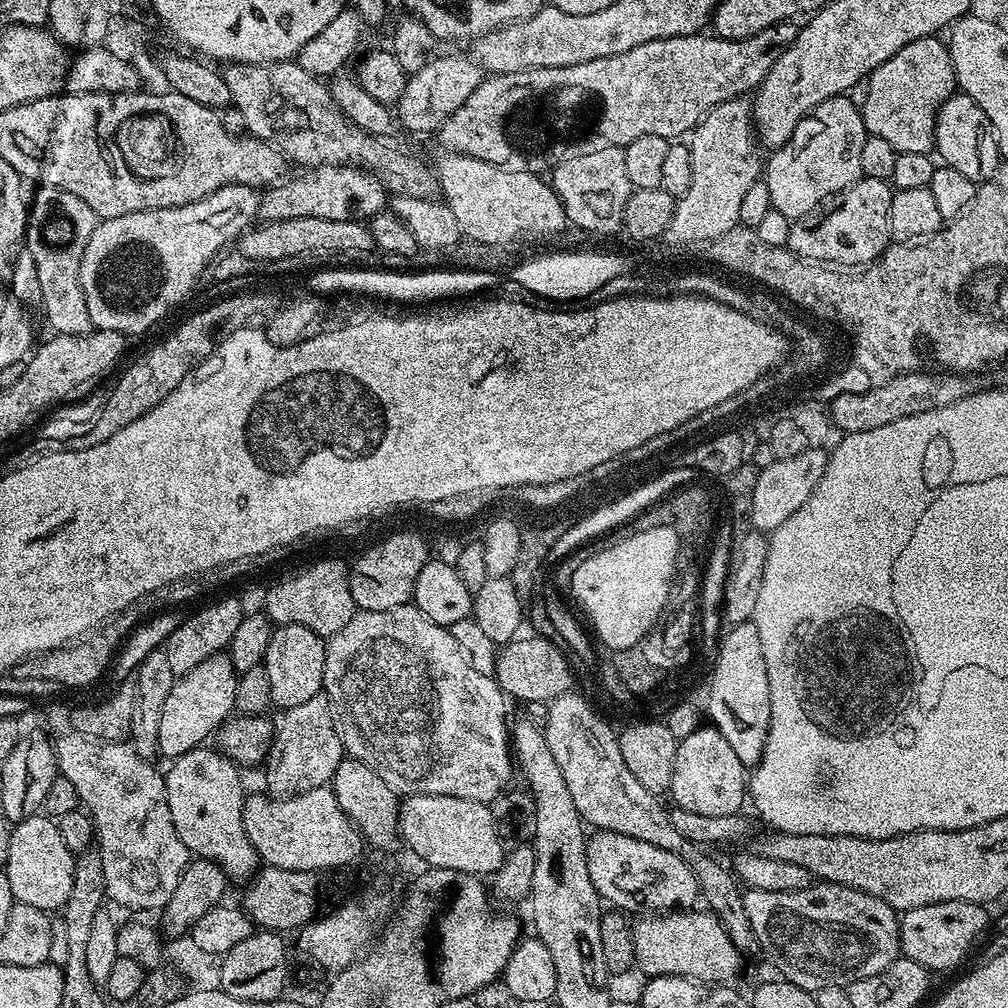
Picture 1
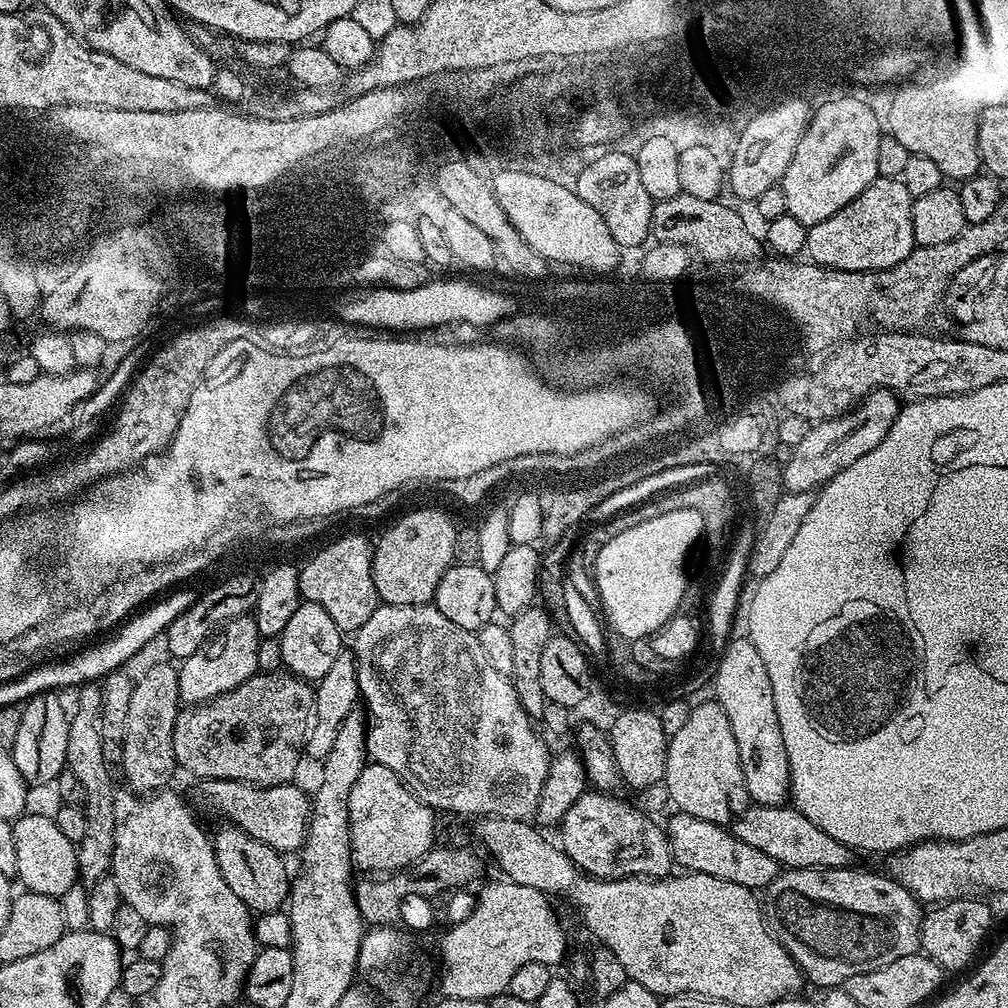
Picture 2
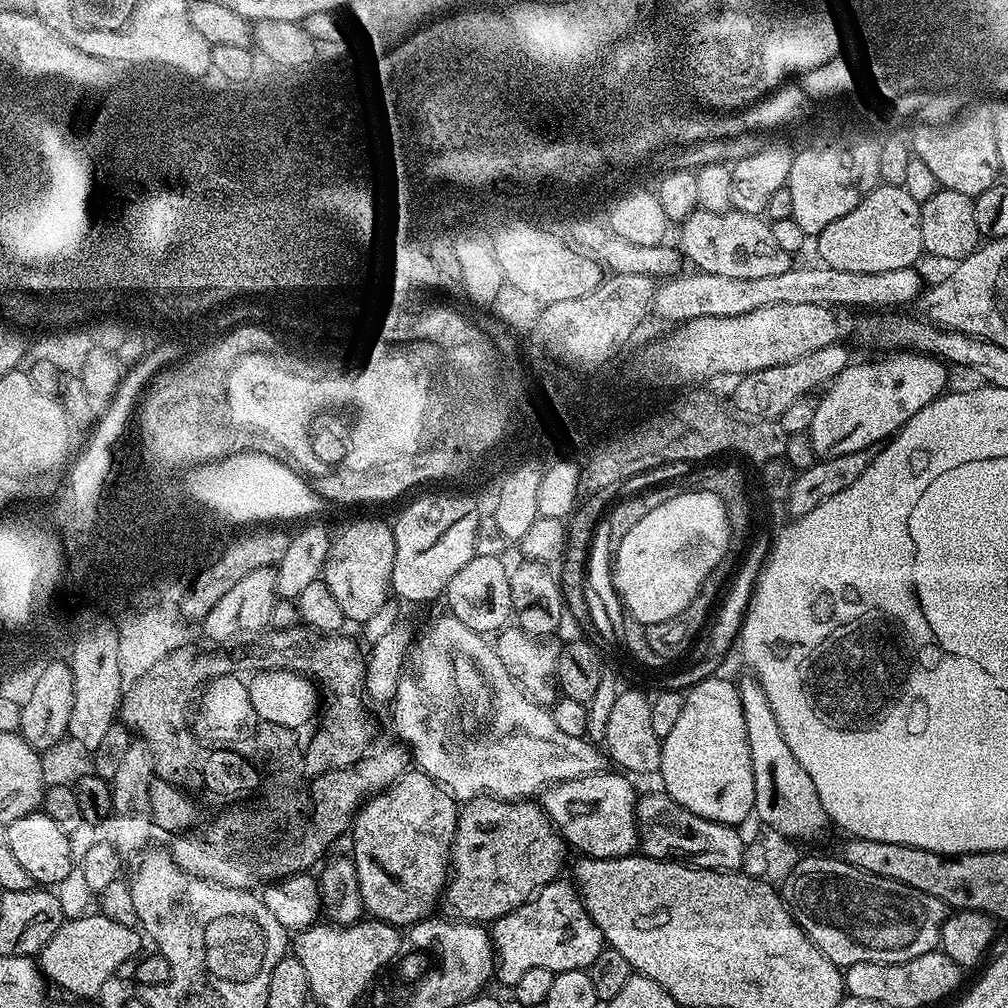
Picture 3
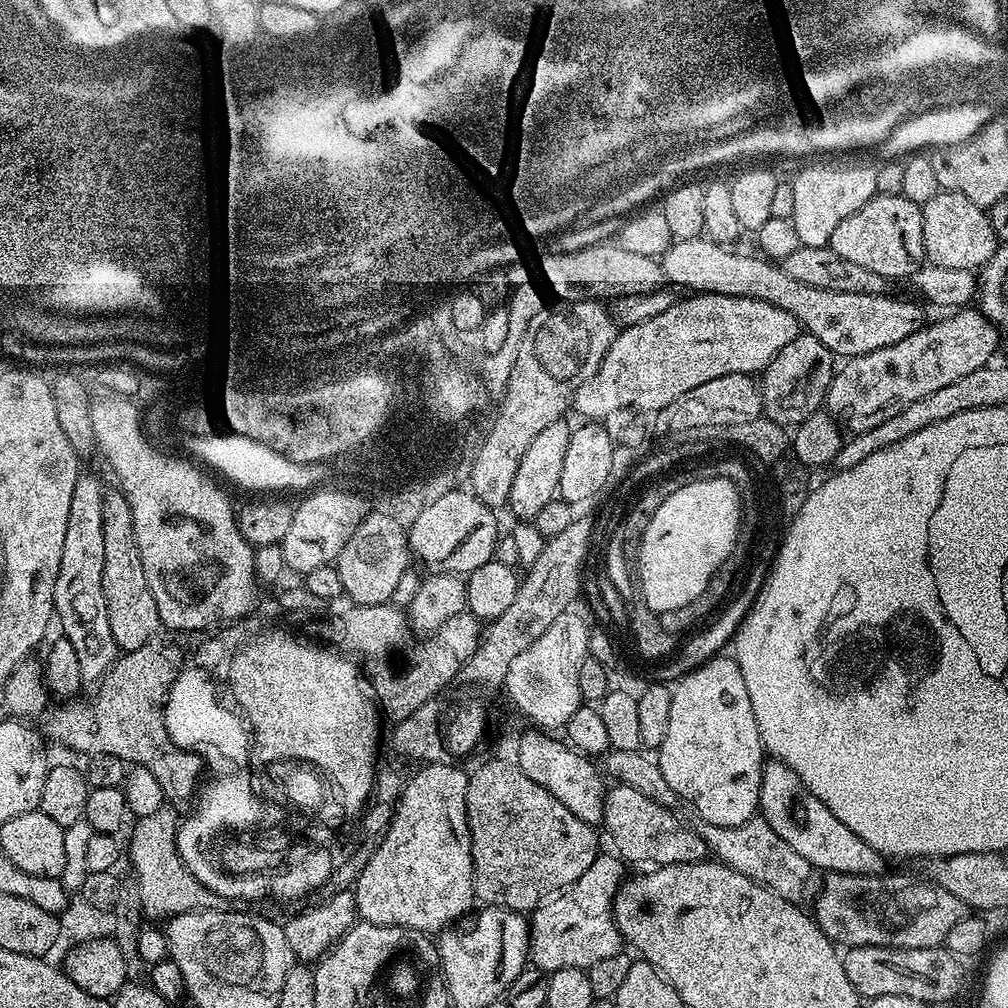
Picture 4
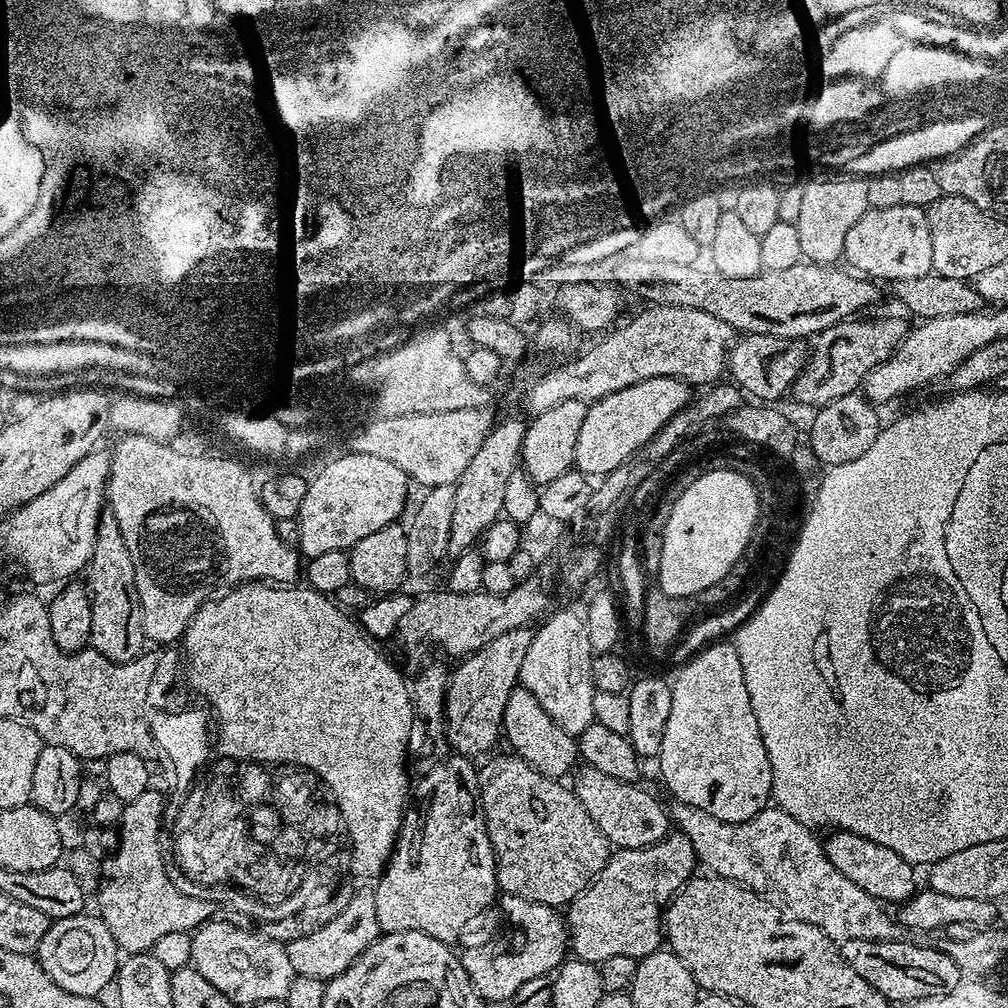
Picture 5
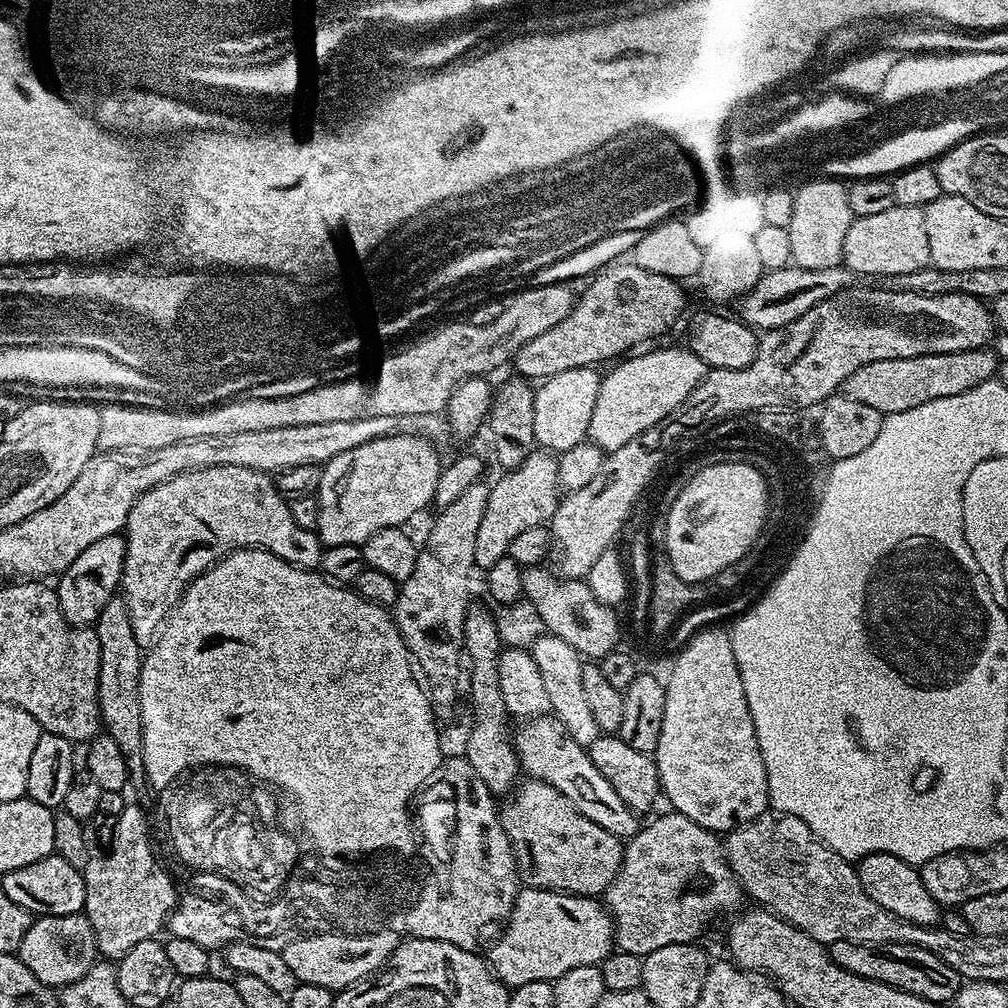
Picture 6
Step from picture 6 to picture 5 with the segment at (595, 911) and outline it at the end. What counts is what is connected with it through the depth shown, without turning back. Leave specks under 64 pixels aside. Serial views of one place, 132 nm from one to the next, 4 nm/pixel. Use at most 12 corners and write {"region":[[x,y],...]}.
{"region":[[501,895],[504,940],[463,953],[478,994],[511,1001],[569,951],[559,911]]}

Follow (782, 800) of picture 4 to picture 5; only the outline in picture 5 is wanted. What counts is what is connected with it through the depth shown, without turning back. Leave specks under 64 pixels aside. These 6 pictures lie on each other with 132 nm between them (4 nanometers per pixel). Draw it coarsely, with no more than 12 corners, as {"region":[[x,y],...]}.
{"region":[[862,834],[823,846],[850,882],[888,906],[918,891],[917,869]]}

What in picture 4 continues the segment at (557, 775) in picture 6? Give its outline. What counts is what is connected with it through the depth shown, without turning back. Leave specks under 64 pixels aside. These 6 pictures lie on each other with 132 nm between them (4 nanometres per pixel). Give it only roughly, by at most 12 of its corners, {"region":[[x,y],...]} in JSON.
{"region":[[616,784],[602,828],[621,860],[695,864],[709,855],[671,808]]}

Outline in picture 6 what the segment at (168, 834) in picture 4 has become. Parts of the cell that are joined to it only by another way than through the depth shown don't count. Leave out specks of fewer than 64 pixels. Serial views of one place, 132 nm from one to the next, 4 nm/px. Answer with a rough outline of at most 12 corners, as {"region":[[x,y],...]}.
{"region":[[143,810],[82,870],[99,955],[159,937],[178,899]]}

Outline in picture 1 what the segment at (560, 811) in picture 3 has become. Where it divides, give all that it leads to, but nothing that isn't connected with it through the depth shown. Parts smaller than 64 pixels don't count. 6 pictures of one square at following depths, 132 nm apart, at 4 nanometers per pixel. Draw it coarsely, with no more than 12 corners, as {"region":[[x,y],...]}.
{"region":[[595,831],[587,870],[620,910],[688,910],[702,893],[678,854]]}

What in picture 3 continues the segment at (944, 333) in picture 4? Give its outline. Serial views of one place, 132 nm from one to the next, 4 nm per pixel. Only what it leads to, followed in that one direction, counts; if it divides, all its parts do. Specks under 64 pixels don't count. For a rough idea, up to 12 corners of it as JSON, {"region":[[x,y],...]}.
{"region":[[911,350],[849,363],[806,433],[829,460],[883,445],[949,387]]}

